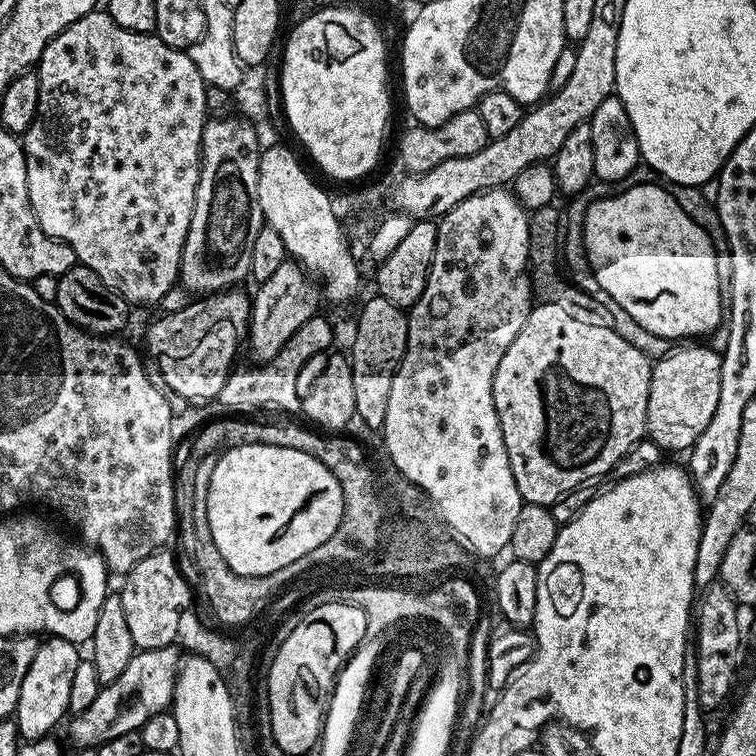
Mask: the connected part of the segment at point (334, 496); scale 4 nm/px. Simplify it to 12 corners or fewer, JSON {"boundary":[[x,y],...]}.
{"boundary":[[247,444],[210,474],[218,554],[270,575],[343,516],[338,478],[302,450]]}

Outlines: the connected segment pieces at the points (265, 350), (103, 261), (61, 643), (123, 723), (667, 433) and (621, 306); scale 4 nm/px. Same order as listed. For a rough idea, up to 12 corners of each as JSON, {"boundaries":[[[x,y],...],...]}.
{"boundaries":[[[299,263],[259,281],[246,321],[257,361],[272,362],[322,292]],[[107,11],[46,46],[32,212],[129,305],[177,287],[206,85]],[[48,638],[22,678],[14,713],[21,741],[42,740],[69,715],[82,659]],[[137,651],[86,710],[75,747],[97,749],[169,711],[182,655]],[[721,353],[652,365],[647,439],[691,449],[718,407]],[[667,187],[593,199],[601,293],[688,342],[726,316],[716,251]]]}

